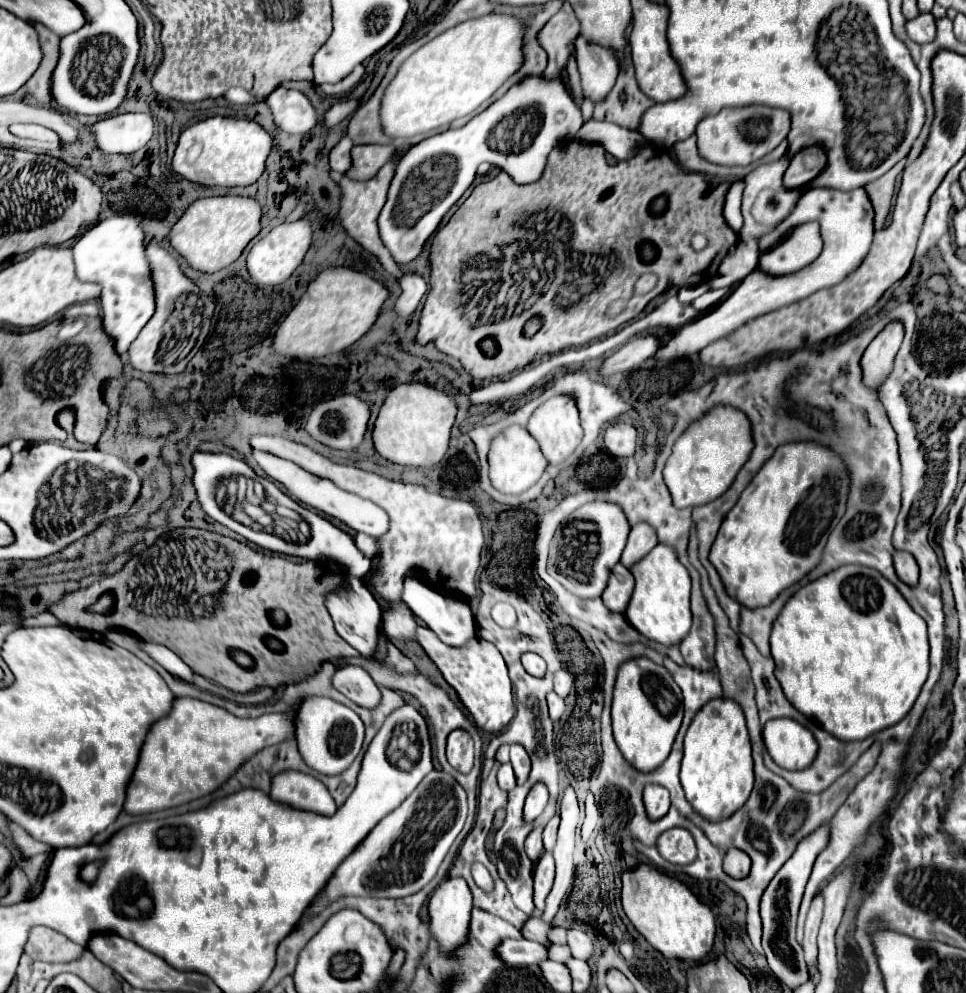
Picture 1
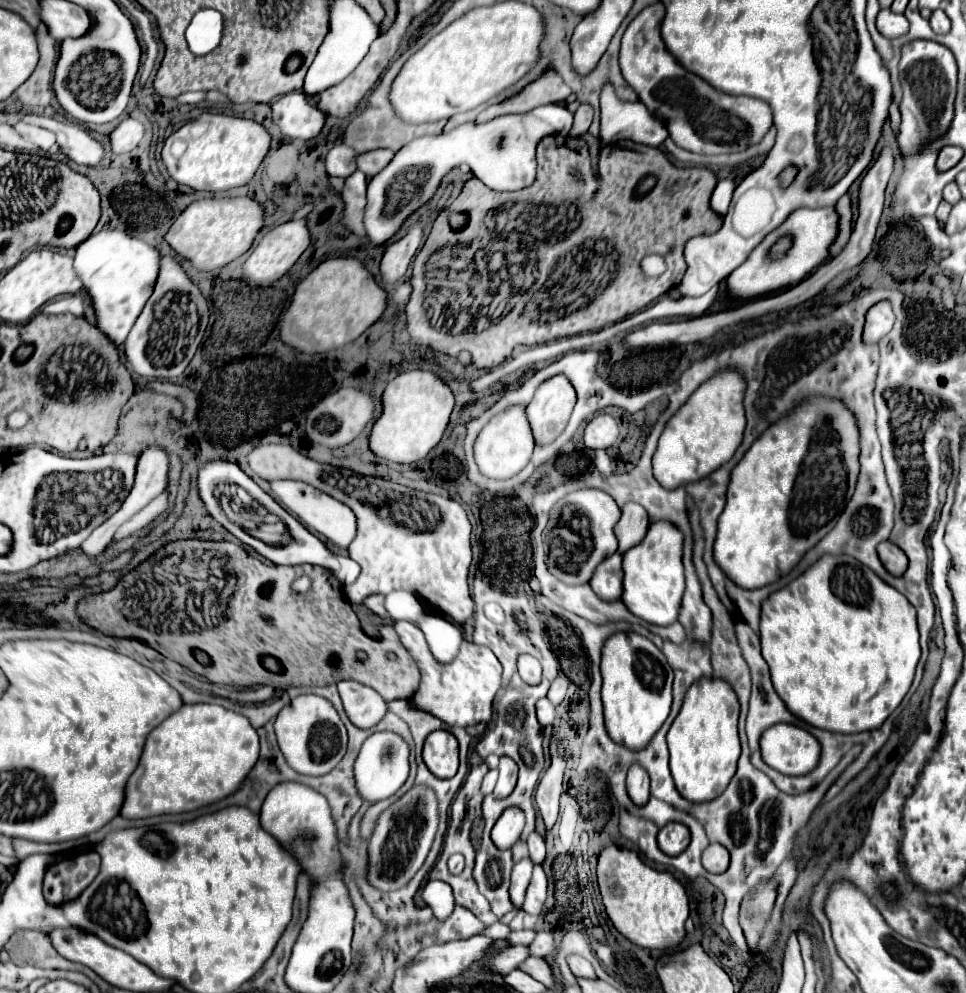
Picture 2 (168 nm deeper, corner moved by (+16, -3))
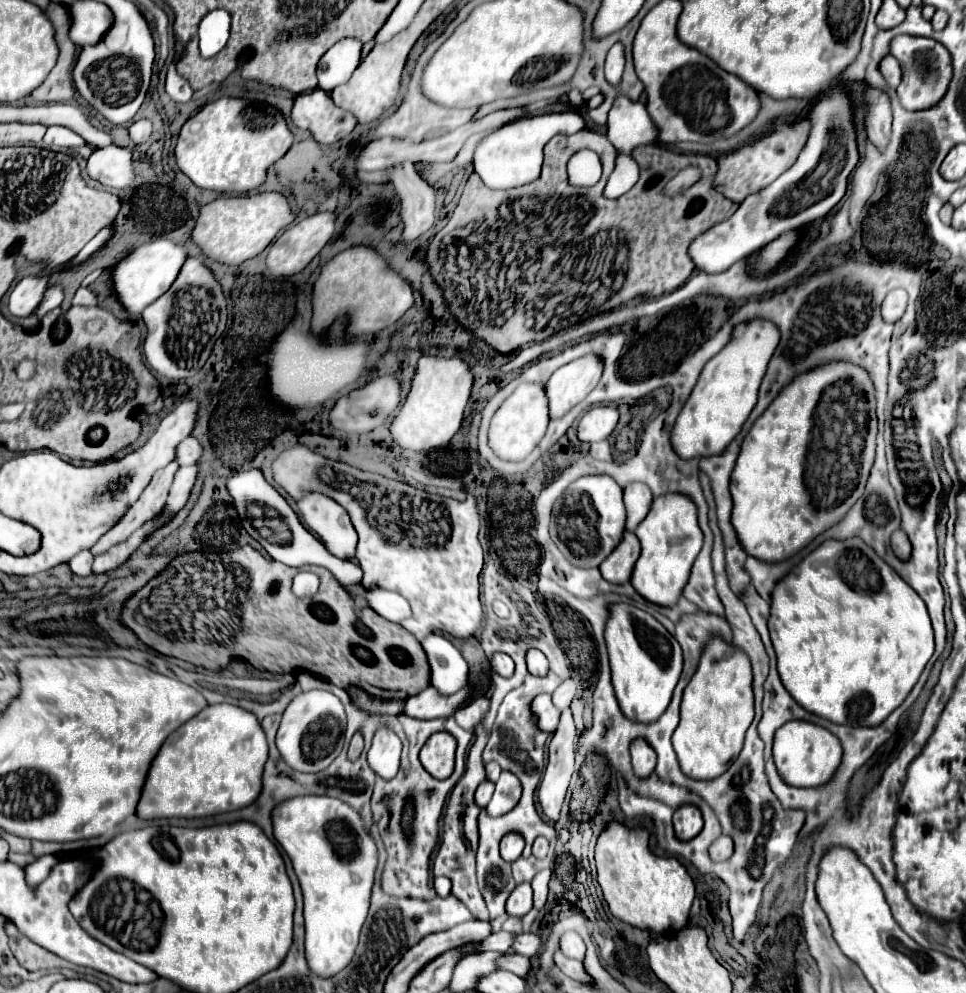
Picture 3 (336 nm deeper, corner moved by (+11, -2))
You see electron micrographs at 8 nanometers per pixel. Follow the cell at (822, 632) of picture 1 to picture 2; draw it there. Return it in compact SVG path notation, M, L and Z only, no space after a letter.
M824 556L820 562L812 564L804 574L800 574L794 582L790 582L786 588L774 592L768 596L768 600L762 602L762 618L760 618L760 642L762 642L762 656L770 666L770 676L774 690L786 704L786 708L802 718L804 722L836 732L836 734L854 734L854 732L866 732L882 726L882 722L900 706L902 698L910 690L910 684L914 680L914 670L920 658L920 644L918 644L918 628L916 628L916 612L912 610L912 604L904 596L898 594L892 586L882 582L868 566L860 566L860 562L854 562L854 558L848 556Z

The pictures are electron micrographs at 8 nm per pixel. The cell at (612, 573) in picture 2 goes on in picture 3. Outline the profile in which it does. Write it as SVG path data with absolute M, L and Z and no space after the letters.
M625 531L621 543L601 563L601 567L599 567L601 575L611 583L627 583L631 579L639 553L641 553L641 545L639 545L637 535L631 531Z

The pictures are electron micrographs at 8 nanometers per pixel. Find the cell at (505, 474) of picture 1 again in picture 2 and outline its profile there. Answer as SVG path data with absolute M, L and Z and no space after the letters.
M512 406L510 410L504 410L496 414L478 434L474 444L474 458L480 468L480 472L486 478L494 480L508 480L516 476L532 458L534 450L534 438L528 426L528 420L524 418L524 406Z

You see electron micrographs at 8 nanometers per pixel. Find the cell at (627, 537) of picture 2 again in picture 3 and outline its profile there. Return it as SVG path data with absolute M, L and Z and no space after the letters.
M639 481L627 483L623 489L623 501L625 501L625 509L627 509L625 529L635 531L637 525L643 521L643 517L649 513L649 505L653 501L651 489Z

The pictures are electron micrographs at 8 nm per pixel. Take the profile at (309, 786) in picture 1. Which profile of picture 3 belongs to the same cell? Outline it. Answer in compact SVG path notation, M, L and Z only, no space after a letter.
M309 795L309 797L293 797L293 801L285 801L285 805L277 807L273 813L273 833L281 843L285 853L289 855L299 885L303 889L305 899L305 953L309 967L323 977L329 977L345 967L353 959L361 927L367 919L371 889L375 879L375 869L379 861L377 845L373 837L367 833L361 815L347 803L337 801L335 797L325 795Z

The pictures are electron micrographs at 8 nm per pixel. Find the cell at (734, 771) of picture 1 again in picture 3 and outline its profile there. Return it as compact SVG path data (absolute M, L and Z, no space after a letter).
M709 637L699 665L683 691L681 721L673 733L673 749L681 771L699 781L709 781L725 773L741 751L745 731L753 721L753 671L749 655L727 643L723 637Z

